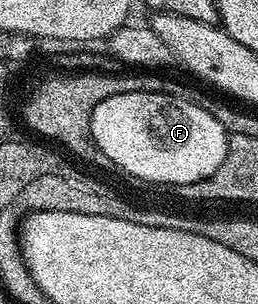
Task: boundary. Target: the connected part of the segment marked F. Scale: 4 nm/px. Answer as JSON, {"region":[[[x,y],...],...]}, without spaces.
{"region":[[[127,93],[118,94],[113,98],[106,98],[99,105],[95,106],[94,112],[90,116],[91,134],[103,154],[107,154],[110,165],[115,169],[122,168],[129,176],[134,176],[137,180],[146,180],[149,184],[174,184],[180,186],[183,184],[194,184],[200,180],[206,180],[223,163],[223,158],[227,154],[229,145],[229,136],[225,128],[210,114],[208,107],[193,103],[192,99],[181,99],[179,97],[169,96],[166,93]]]}

